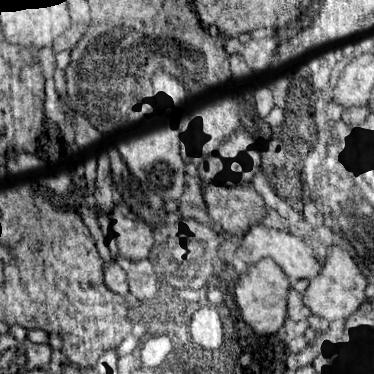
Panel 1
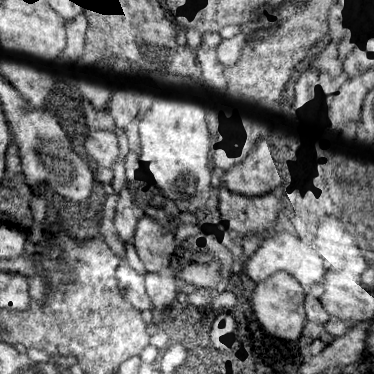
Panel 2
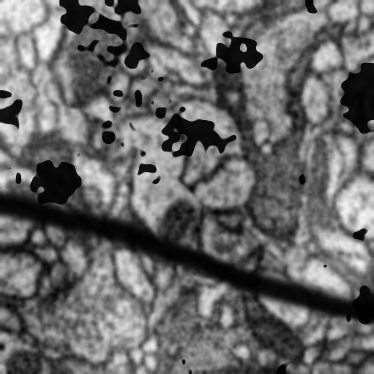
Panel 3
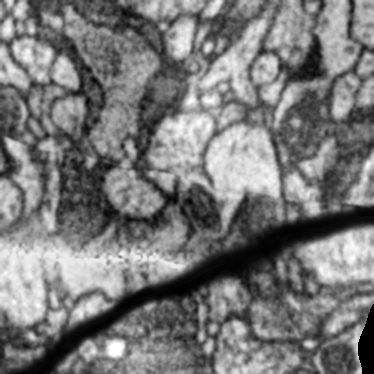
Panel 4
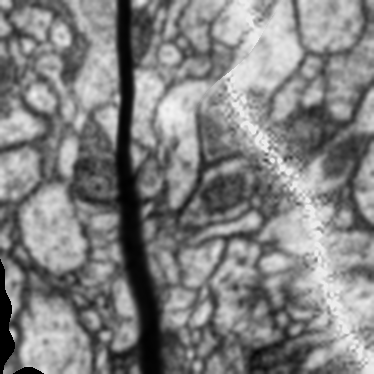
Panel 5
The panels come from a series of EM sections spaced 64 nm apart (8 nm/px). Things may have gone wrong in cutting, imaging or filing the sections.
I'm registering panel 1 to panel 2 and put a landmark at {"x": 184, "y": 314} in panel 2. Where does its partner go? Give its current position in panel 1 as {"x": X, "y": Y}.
{"x": 165, "y": 305}

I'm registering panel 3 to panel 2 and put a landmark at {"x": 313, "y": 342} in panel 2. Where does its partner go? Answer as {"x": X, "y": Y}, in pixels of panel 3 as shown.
{"x": 316, "y": 329}

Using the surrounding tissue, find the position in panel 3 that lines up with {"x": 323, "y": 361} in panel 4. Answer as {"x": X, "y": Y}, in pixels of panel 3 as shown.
{"x": 35, "y": 368}

